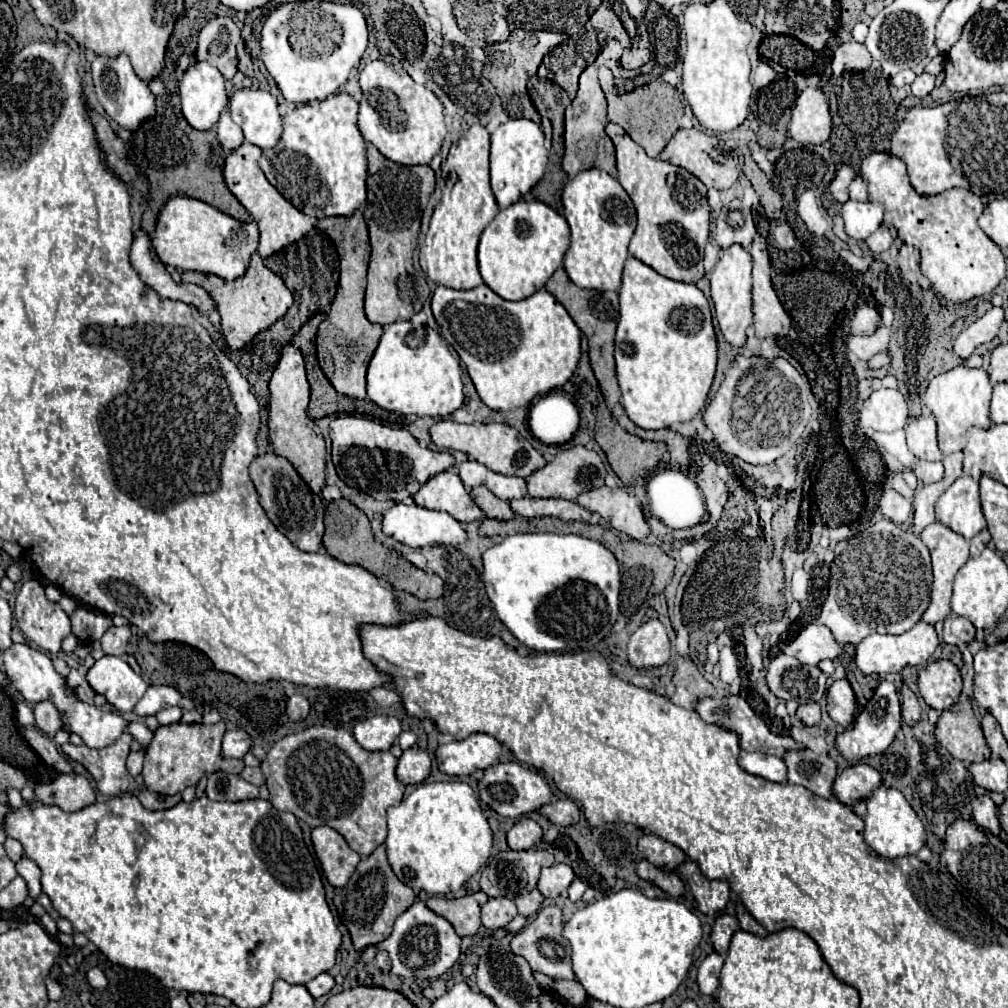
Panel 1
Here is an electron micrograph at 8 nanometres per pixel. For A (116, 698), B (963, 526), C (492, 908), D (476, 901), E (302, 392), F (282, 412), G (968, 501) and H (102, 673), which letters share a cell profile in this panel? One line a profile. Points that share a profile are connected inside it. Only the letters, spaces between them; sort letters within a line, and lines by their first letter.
A H
B G
C
D
E F

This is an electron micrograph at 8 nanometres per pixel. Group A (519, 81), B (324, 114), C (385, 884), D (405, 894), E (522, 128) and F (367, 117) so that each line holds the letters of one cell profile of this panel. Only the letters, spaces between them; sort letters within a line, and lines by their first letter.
A
B
C D
E
F

